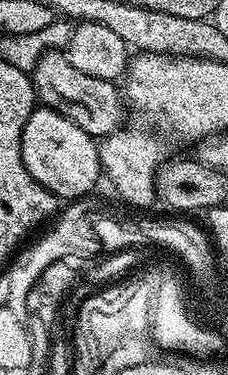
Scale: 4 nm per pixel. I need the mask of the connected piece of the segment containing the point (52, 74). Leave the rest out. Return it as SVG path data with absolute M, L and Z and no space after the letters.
M57 50L42 54L31 70L32 86L36 89L37 101L45 108L53 108L58 114L70 118L86 134L94 138L103 138L111 132L117 132L126 120L126 101L121 89L113 81L102 78L90 78L82 70L70 66L67 55Z

